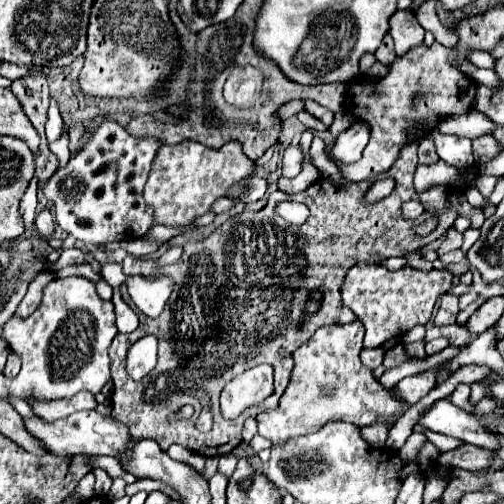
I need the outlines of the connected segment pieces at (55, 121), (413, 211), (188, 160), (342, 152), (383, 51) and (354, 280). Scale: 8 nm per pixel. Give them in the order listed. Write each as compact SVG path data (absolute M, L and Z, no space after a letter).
M51 99L49 121L47 121L47 141L53 143L53 141L61 139L61 135L63 135L63 119L61 119L59 109L57 109L57 103Z
M405 201L403 205L401 205L401 215L405 217L405 219L417 219L417 217L421 217L423 213L425 213L427 209L425 209L425 205L421 203L421 201Z
M181 141L177 145L161 145L149 179L145 183L143 189L143 199L147 205L153 207L153 223L155 225L165 225L165 227L179 227L183 235L195 233L197 227L193 225L193 221L205 213L211 211L211 205L219 199L225 197L225 193L231 189L231 185L243 181L243 177L249 177L255 169L255 163L243 153L243 147L239 145L239 141L229 141L227 145L219 147L219 149L207 149L207 145L199 145L195 141Z
M357 121L355 125L351 125L343 133L339 133L339 137L331 149L333 159L339 163L345 163L345 165L359 161L367 141L369 141L369 127L365 123Z
M389 33L383 37L383 45L375 51L375 57L377 57L377 61L379 61L379 63L383 63L383 65L389 65L389 63L395 59L393 39L391 39L391 35L389 35Z
M359 262L345 277L343 303L359 317L365 327L365 347L379 347L391 337L401 337L415 325L425 325L433 305L453 285L453 273L447 269L433 271L395 271L391 273L382 263Z

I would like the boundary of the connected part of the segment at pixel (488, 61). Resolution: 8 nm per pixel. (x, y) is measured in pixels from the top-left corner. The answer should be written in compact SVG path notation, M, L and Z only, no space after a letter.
M485 51L471 53L469 59L471 59L473 65L477 65L477 67L485 67L485 69L495 69L495 65L497 65L497 59L495 59L491 53L485 53Z

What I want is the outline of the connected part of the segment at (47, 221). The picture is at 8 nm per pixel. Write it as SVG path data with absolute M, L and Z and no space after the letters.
M41 211L35 219L35 227L45 239L49 239L53 235L53 231L55 231L55 223L53 223L51 211Z

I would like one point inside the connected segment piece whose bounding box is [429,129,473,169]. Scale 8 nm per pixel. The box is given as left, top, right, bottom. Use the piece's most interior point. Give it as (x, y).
(453, 150)

